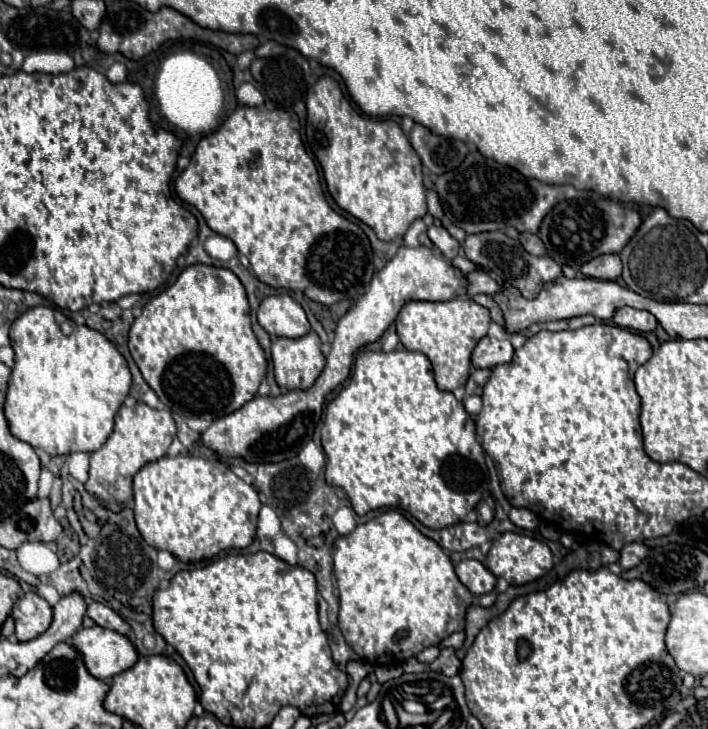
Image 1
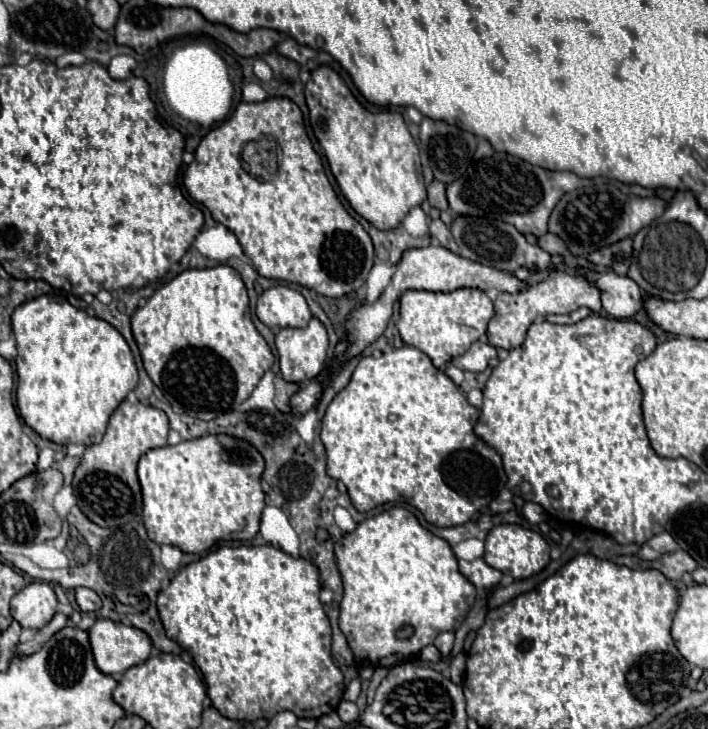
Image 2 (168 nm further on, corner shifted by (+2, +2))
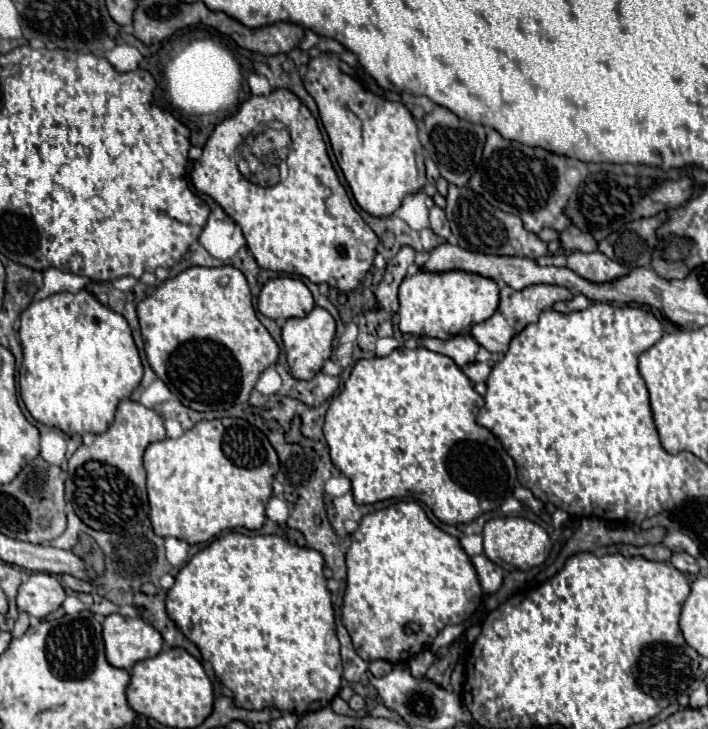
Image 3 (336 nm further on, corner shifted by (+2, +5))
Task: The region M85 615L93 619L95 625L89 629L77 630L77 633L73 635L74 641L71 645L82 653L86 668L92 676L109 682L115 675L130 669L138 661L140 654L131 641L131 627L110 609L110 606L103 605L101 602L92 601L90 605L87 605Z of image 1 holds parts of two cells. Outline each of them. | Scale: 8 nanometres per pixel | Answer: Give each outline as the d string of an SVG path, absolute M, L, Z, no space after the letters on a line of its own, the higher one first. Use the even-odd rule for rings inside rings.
M92 601L90 605L87 605L85 615L93 619L96 625L105 627L105 629L112 629L122 635L130 635L131 633L130 625L126 624L124 619L118 616L114 610L110 609L110 606L103 605L101 602Z
M100 625L80 628L73 639L71 645L82 653L89 673L100 680L109 682L118 673L133 667L140 656L130 635Z

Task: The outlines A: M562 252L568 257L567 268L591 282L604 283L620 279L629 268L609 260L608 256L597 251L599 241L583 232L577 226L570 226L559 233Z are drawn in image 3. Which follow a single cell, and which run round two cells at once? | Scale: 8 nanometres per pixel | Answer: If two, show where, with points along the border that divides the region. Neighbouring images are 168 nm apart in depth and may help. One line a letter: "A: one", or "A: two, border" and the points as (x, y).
A: two, border (596, 251), (570, 250), (566, 253)

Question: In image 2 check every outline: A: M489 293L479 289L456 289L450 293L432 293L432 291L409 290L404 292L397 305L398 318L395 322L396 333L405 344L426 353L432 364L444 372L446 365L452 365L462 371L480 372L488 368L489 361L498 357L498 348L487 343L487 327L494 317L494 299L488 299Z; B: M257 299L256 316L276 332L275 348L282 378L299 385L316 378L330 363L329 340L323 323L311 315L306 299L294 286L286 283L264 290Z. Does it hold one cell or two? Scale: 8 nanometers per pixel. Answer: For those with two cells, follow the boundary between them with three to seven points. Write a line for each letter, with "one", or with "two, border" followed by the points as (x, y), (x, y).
A: two, border (485, 339), (475, 340), (466, 350), (456, 355), (450, 361)
B: two, border (312, 316), (300, 328), (288, 326), (275, 331)

